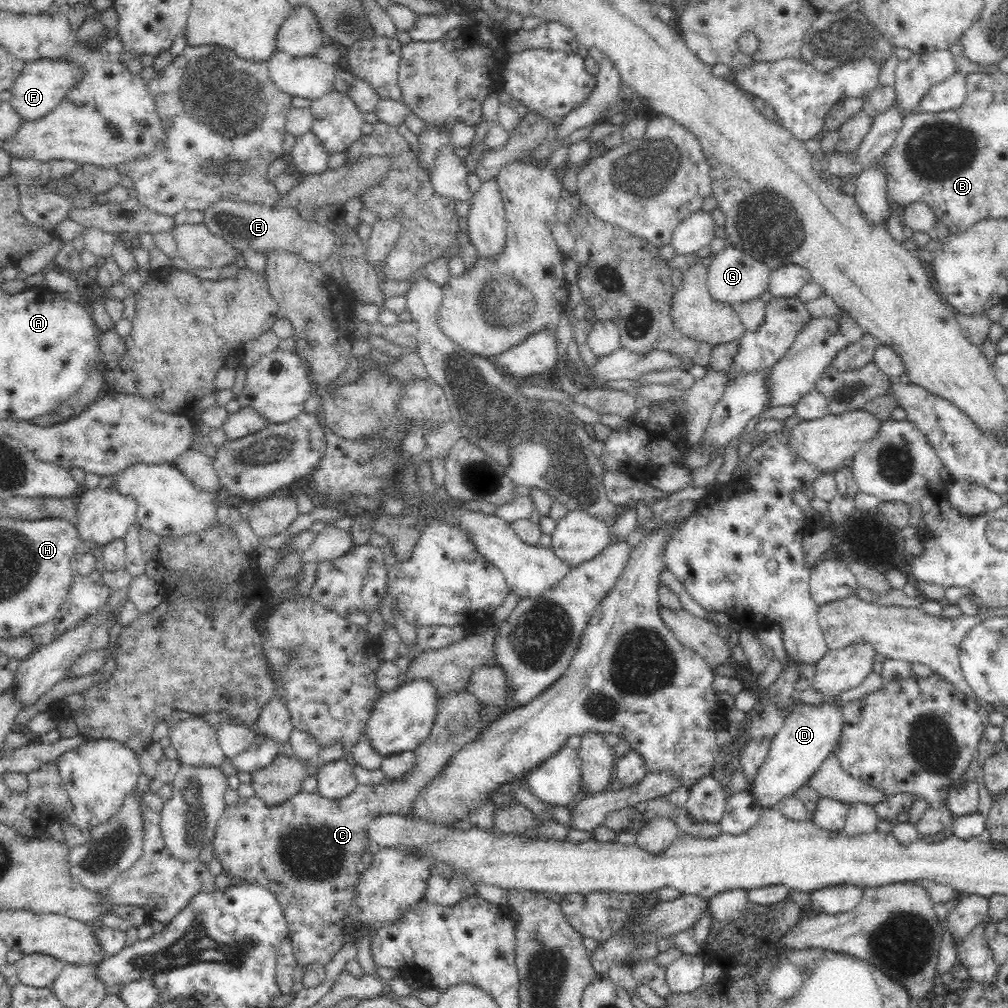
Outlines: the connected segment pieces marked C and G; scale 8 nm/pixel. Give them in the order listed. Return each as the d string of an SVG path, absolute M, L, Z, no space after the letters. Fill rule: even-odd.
M464 687L458 692L445 694L443 697L440 697L438 699L437 720L432 728L430 736L428 736L422 744L419 744L416 748L411 750L415 756L413 767L411 768L411 771L406 773L401 779L386 779L380 782L380 784L357 784L354 790L351 790L346 796L339 799L324 798L318 791L315 793L300 791L298 794L291 796L286 800L286 802L282 802L282 804L278 804L278 806L272 806L272 808L266 806L256 796L249 798L240 797L236 804L226 805L224 807L224 812L222 813L220 820L218 820L216 828L218 829L218 832L216 832L216 836L211 842L214 859L222 865L221 872L230 877L230 884L232 886L238 886L238 884L259 884L259 886L265 888L274 895L274 898L278 901L279 907L282 909L284 918L286 919L289 932L288 937L292 942L293 955L298 966L302 966L304 969L308 968L310 964L316 963L325 966L330 962L330 960L332 960L332 958L334 958L334 956L336 956L337 952L340 952L340 949L345 942L341 935L341 922L345 917L347 908L349 907L351 896L354 894L354 885L356 884L361 871L362 856L364 856L364 854L369 850L368 826L370 822L372 822L374 818L378 818L378 816L382 815L410 815L412 808L414 808L414 802L416 802L416 798L418 798L418 794L420 794L420 792L422 792L422 790L424 790L424 788L426 788L434 778L438 778L438 776L442 774L442 770L448 766L448 762L454 758L454 754L460 752L464 746L476 742L478 736L489 728L489 722L485 720L486 714L487 711L482 705L482 701L480 701L474 693L470 693L468 687Z
M729 243L721 252L712 256L707 270L707 285L714 299L734 304L760 297L760 294L768 289L770 275L771 268L764 261L755 259Z

